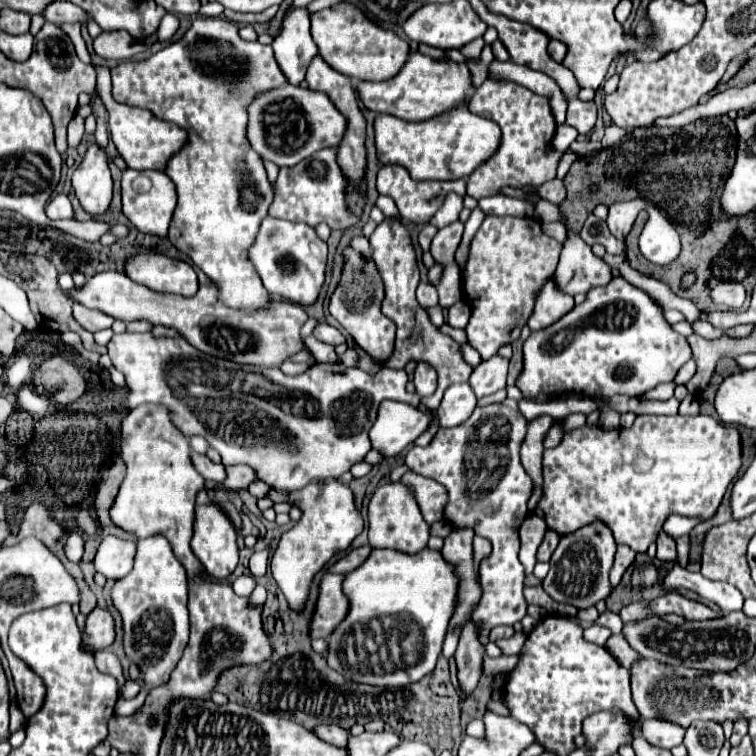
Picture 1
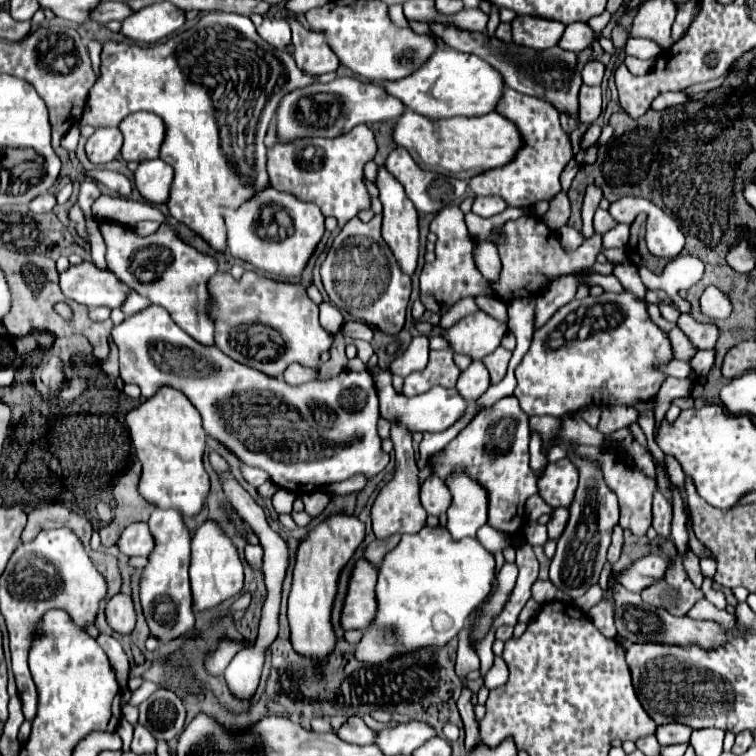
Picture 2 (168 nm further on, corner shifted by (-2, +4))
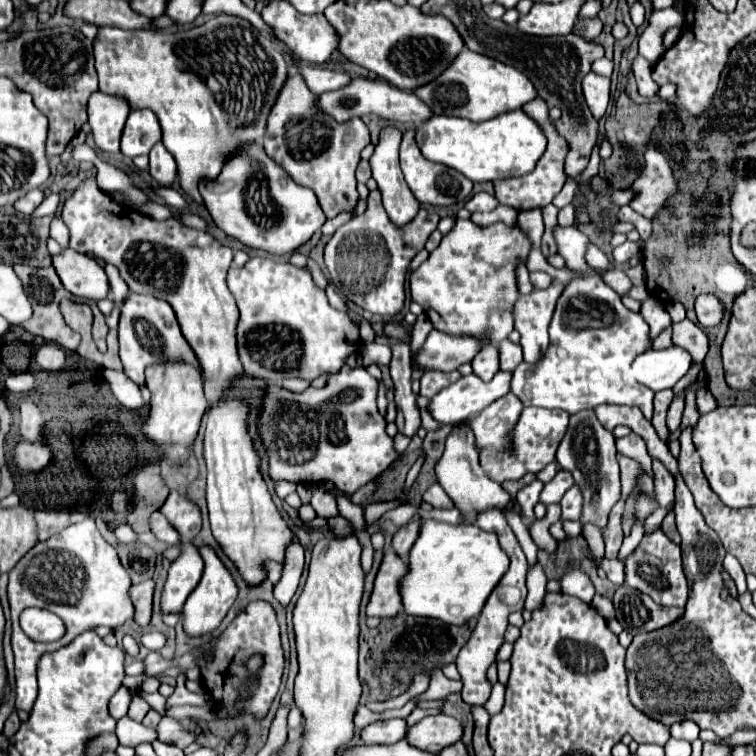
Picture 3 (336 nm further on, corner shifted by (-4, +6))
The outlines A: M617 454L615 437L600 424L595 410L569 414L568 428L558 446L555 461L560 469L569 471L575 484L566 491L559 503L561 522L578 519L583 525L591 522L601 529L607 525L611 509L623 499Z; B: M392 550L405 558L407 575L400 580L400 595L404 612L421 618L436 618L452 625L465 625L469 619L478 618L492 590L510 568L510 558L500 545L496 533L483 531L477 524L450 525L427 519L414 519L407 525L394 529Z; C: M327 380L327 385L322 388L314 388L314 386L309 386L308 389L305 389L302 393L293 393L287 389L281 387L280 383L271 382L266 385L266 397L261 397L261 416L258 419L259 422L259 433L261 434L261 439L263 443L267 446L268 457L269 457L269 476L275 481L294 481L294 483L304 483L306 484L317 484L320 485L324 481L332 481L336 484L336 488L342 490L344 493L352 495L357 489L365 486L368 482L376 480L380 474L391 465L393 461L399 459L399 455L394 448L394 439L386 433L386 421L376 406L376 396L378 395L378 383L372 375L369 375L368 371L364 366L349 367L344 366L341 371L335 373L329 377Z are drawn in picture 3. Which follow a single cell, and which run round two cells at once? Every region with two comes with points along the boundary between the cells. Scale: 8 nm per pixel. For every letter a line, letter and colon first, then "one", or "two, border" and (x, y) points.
A: two, border (575, 484), (579, 487), (582, 496), (579, 519)
B: two, border (421, 519), (420, 530), (408, 551), (406, 559)
C: one

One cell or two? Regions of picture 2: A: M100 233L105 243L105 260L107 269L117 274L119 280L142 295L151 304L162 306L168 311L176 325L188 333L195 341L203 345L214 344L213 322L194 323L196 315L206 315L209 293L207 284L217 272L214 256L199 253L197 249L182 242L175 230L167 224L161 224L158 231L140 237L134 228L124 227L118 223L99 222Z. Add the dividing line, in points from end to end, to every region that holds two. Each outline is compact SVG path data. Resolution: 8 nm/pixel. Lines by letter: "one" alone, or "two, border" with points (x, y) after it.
A: one

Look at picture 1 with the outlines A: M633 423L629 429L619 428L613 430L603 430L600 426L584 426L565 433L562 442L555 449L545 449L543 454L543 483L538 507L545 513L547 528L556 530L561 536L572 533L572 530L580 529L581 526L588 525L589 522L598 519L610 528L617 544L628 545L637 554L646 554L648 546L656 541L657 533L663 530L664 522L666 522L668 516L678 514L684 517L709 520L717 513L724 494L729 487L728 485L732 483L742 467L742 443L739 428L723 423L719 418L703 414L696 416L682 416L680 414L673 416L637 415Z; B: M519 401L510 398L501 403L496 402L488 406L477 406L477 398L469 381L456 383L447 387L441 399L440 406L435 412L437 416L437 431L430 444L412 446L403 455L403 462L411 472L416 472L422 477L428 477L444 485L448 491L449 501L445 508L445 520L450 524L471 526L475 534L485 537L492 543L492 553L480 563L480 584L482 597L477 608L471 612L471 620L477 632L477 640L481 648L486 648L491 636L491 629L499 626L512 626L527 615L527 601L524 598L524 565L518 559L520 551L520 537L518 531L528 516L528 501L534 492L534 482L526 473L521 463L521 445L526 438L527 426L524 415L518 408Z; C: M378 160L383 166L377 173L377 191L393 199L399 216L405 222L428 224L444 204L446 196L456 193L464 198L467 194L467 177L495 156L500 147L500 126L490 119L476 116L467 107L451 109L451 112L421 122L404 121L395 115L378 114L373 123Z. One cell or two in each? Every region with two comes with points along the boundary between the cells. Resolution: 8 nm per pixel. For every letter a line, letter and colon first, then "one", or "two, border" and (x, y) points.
A: one
B: two, border (477, 406), (461, 423), (455, 426), (437, 427)
C: two, border (383, 165), (401, 164), (416, 180), (428, 178), (436, 180), (466, 178)

